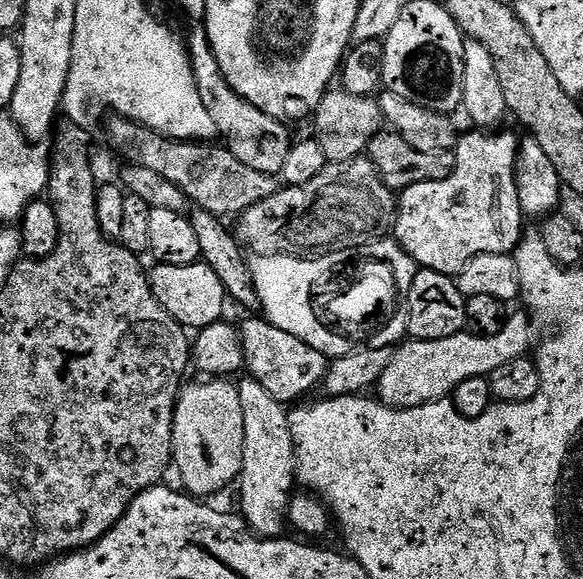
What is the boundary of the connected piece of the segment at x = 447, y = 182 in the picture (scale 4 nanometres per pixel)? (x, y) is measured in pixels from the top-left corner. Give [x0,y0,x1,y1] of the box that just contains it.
[392,129,524,277]

